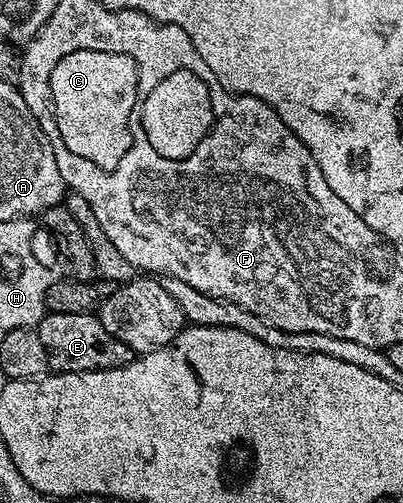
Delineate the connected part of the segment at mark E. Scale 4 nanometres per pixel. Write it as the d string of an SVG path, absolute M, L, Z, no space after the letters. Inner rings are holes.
M47 313L39 318L37 332L41 339L41 347L45 347L47 364L57 373L84 373L98 369L116 369L125 367L133 359L130 347L121 343L99 322L95 313L78 313L77 315L61 315Z

